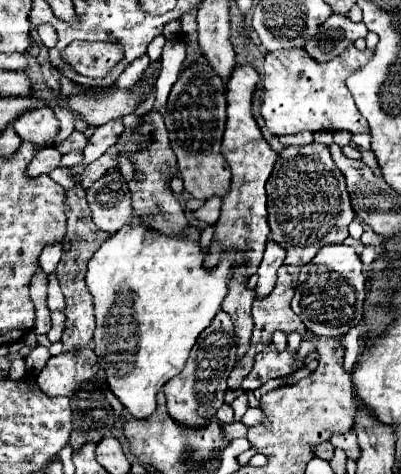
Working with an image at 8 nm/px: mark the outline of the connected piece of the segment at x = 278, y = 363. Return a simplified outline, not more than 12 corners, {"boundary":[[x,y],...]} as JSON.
{"boundary":[[273,345],[257,353],[253,369],[243,379],[247,391],[273,377],[297,369],[293,353]]}

